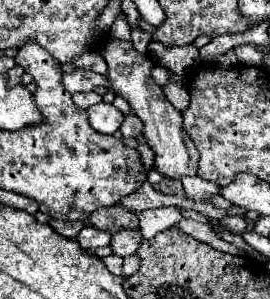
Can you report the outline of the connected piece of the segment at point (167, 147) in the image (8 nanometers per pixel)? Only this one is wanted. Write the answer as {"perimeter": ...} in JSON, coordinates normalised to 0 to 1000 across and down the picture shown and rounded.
{"perimeter":[[[407,127],[370,167],[400,214],[400,288],[452,328],[474,334],[481,368],[533,408],[533,462],[570,502],[570,569],[585,569],[622,602],[674,602],[681,589],[733,582],[733,502],[674,421],[674,381],[615,334],[600,294],[563,268],[563,201],[548,181],[519,181],[489,140]]]}

